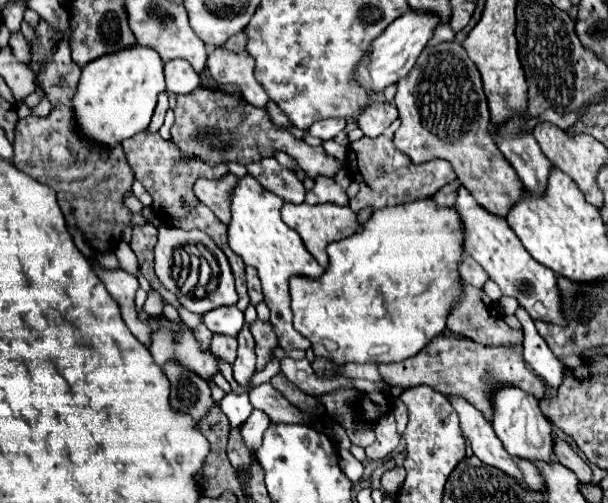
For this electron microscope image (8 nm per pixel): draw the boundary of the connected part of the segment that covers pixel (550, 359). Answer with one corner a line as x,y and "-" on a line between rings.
518,307
516,317
520,319
524,327
524,361
534,369
534,373
546,385
558,389
564,377
562,361
550,351
546,341
540,337
540,333
534,327
532,317
528,317
528,311
524,311
524,307

